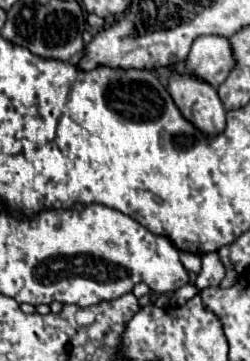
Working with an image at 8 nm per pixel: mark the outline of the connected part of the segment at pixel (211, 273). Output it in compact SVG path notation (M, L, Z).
M215 252L205 254L205 256L203 256L201 274L195 278L195 286L197 286L199 290L219 286L219 282L223 280L223 276L225 276L225 268L221 268L221 260L217 260L217 254L215 254Z

